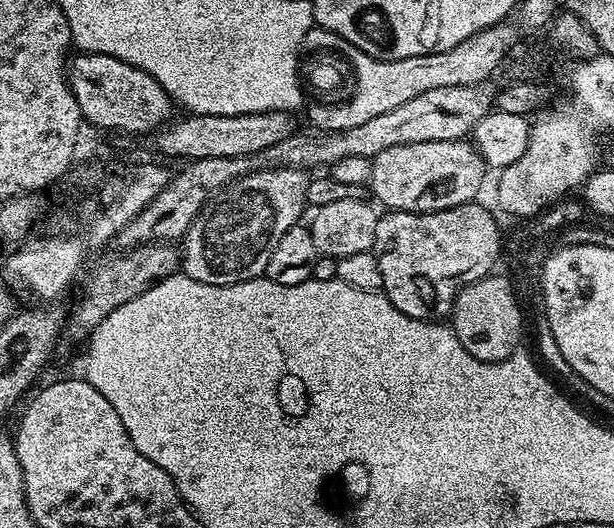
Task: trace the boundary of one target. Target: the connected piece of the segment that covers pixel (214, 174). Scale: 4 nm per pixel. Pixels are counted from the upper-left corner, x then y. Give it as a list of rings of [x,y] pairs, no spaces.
[[[490,85],[458,86],[457,88],[433,88],[433,92],[425,92],[421,96],[413,96],[413,100],[405,100],[405,104],[397,104],[397,108],[389,108],[389,112],[381,112],[381,116],[373,116],[373,120],[365,120],[365,124],[357,124],[357,128],[348,130],[324,130],[302,134],[296,132],[290,138],[273,144],[273,148],[265,148],[249,156],[213,156],[197,158],[186,163],[187,166],[179,175],[168,181],[167,187],[157,194],[125,228],[121,228],[117,242],[120,247],[130,248],[144,246],[147,242],[178,243],[189,228],[189,224],[201,212],[201,208],[210,198],[214,198],[220,190],[224,190],[231,182],[241,176],[251,174],[255,170],[272,170],[288,166],[294,170],[315,172],[318,166],[330,168],[337,160],[345,156],[365,156],[376,158],[385,148],[397,148],[403,144],[425,144],[437,140],[457,142],[466,139],[474,131],[478,122],[493,109],[493,90]]]

